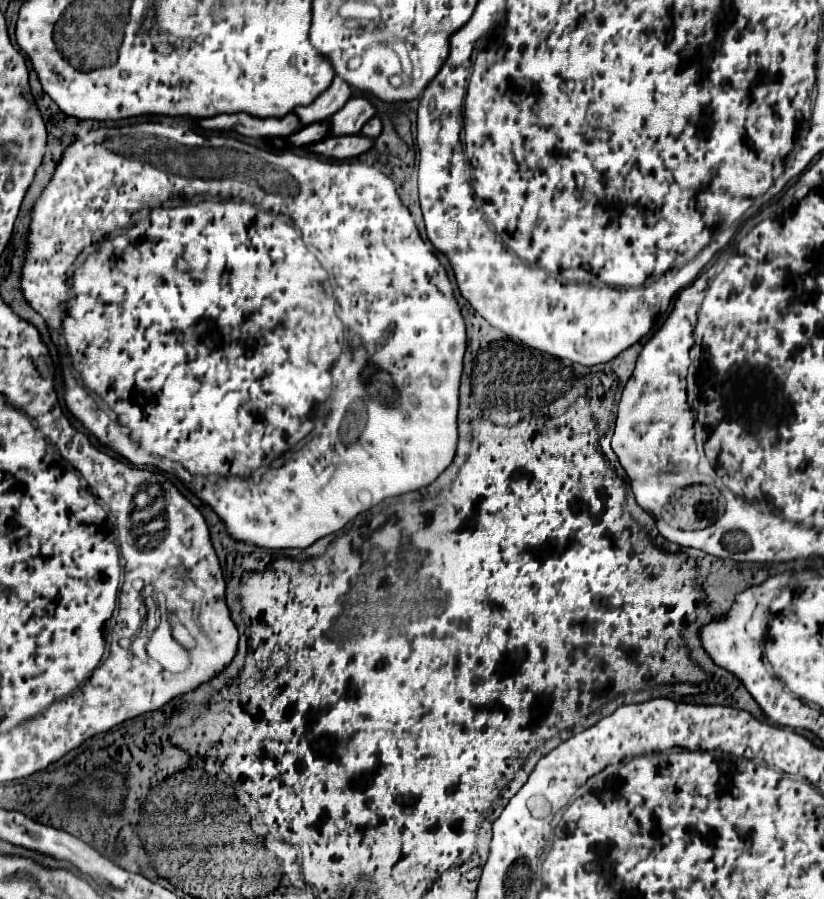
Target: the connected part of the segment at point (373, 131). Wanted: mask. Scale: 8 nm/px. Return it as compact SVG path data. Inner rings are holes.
M372 117L372 119L362 127L362 135L372 137L372 139L376 139L376 137L380 135L380 131L382 131L382 123L380 123L378 117Z

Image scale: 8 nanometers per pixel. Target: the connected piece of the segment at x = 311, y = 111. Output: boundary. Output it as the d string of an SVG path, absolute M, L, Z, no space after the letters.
M336 77L332 85L310 105L294 109L294 113L302 119L302 125L312 125L312 123L322 123L328 121L330 115L340 111L340 107L352 97L352 87Z

